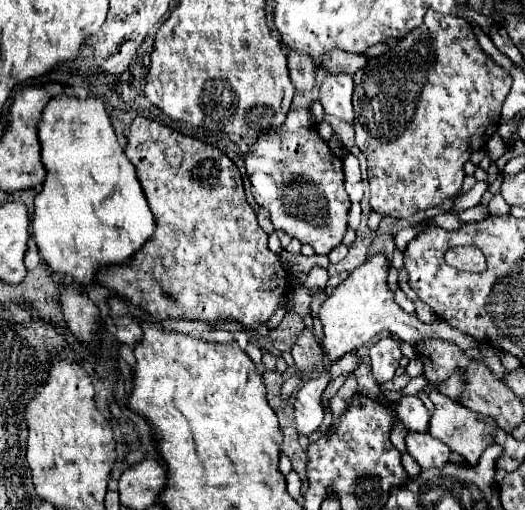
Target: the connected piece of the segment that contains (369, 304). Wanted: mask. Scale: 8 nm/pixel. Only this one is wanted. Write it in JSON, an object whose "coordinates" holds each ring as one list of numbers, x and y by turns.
{"coordinates":[[375,253,375,255,367,257,367,261,363,265,355,267,349,273,349,277,333,289,331,297,325,299,325,303,321,305,321,311,319,311,319,319,321,319,323,331,325,331,323,347,325,347,329,361,337,361,345,353,365,347,375,335,379,335,383,331,389,331,391,335,397,335,399,339,403,339,411,345,419,343,421,339,443,339,443,341,459,345,461,349,479,347,479,343,473,341,473,337,463,337,461,331,457,331,445,323,427,325,427,323,419,321,415,315,407,315,395,303,395,299,393,299,395,293,389,289,387,277,389,277,389,261,383,253]]}

